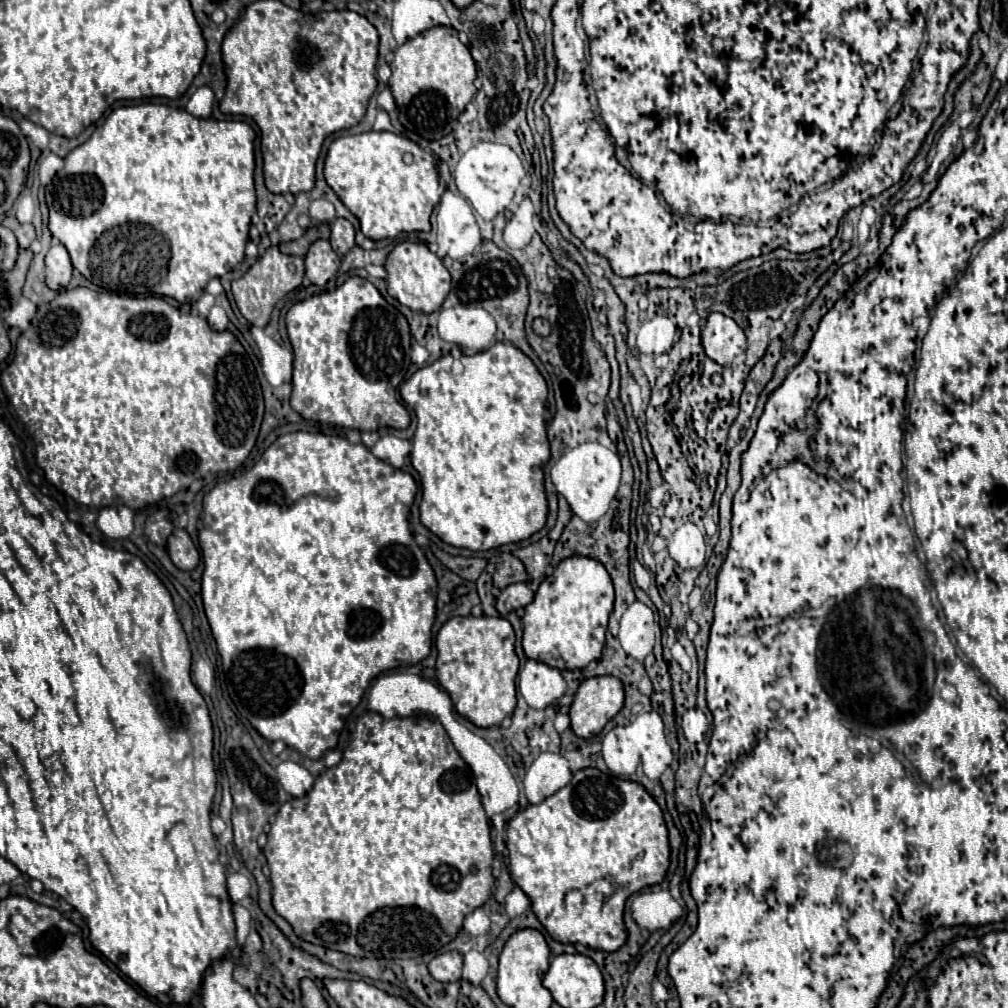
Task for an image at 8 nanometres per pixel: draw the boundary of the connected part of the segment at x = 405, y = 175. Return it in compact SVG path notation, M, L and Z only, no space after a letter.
M375 130L355 136L341 136L331 144L325 158L325 180L335 190L339 200L357 216L361 232L371 240L395 238L399 232L431 230L431 212L439 204L444 192L439 184L439 172L431 152L425 152L405 136Z

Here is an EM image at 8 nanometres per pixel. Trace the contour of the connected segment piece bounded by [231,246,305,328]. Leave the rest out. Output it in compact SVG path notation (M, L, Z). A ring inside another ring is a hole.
M269 246L265 250L265 254L239 278L231 284L233 288L233 298L241 310L241 314L255 326L265 328L269 322L269 312L273 312L275 304L291 290L295 290L297 286L301 286L305 274L305 264L303 258L299 256L287 256L281 254L277 246ZM273 288L273 290L271 290Z

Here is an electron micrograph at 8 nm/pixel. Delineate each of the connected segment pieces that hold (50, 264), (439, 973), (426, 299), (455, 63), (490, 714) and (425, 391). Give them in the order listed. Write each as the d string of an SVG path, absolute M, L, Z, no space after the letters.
M53 244L49 248L45 256L45 274L47 274L47 286L51 290L63 290L69 284L73 276L73 264L63 244Z
M445 952L429 962L429 974L439 982L457 982L461 978L463 956L459 952Z
M401 242L397 244L385 262L387 270L387 292L403 306L415 312L437 312L451 288L451 276L443 266L441 258L433 254L425 244L420 242Z
M433 26L407 40L395 50L391 70L389 88L399 108L399 122L405 130L425 140L439 140L449 134L457 116L477 92L475 60L469 48L459 40L459 32L451 26Z
M465 616L451 618L437 634L437 680L451 696L455 710L475 726L497 726L517 706L515 678L519 658L515 654L515 632L505 618Z
M497 342L491 348L477 352L473 356L461 356L463 372L455 374L453 372L453 362L455 358L451 354L441 356L439 360L431 362L429 366L419 368L409 380L403 382L401 386L401 398L415 410L417 414L417 430L413 436L413 450L411 450L411 464L421 476L421 490L423 490L423 500L421 500L421 524L427 526L433 534L437 534L443 542L459 548L469 548L469 550L491 550L499 548L503 544L513 544L527 540L535 532L539 532L545 522L547 522L547 498L545 498L545 488L543 488L543 468L549 462L549 442L547 442L547 430L545 430L545 402L547 402L547 384L541 372L535 368L535 364L521 354L513 344L503 344Z

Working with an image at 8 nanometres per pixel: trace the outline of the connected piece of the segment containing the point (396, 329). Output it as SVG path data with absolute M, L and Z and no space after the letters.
M351 276L333 292L315 294L289 308L287 316L289 342L293 346L293 392L291 408L307 420L355 428L377 430L381 426L407 428L409 412L401 406L397 390L411 364L411 334L405 316L391 306L379 290L359 276Z

